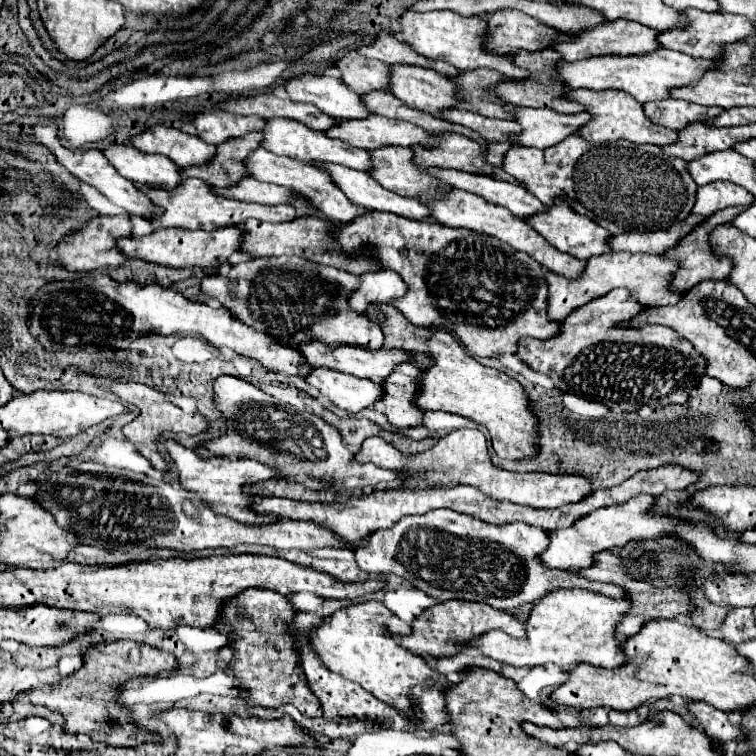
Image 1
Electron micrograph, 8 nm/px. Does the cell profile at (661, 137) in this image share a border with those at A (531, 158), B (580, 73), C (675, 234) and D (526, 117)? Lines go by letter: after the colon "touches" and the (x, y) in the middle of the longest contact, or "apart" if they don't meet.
A: touches (617, 140)
B: touches (608, 89)
C: apart
D: touches (587, 122)

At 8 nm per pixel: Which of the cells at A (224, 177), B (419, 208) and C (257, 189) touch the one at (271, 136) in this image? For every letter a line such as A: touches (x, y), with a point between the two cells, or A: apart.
A: touches (262, 139)
B: touches (343, 165)
C: apart

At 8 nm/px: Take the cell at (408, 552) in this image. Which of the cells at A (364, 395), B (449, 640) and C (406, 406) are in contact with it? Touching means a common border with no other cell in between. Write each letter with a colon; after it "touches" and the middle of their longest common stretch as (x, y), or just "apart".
A: apart
B: touches (475, 601)
C: apart

